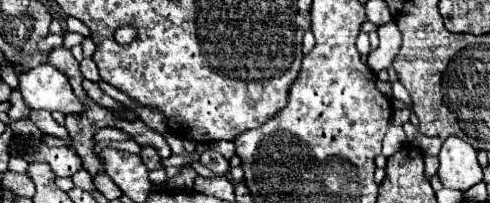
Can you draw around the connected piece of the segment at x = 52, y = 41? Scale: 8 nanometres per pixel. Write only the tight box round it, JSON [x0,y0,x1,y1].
[39,33,63,51]

